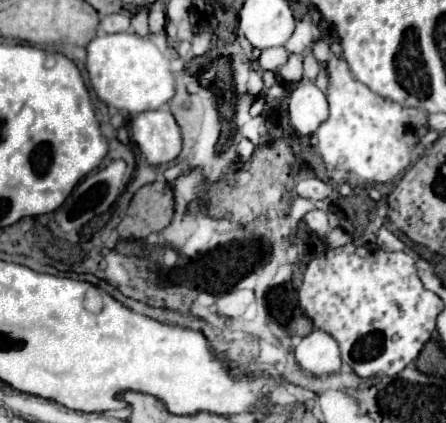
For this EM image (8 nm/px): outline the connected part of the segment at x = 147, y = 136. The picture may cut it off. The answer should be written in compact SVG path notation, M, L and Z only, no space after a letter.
M168 109L138 113L130 131L132 141L152 165L174 161L182 149L180 127Z

